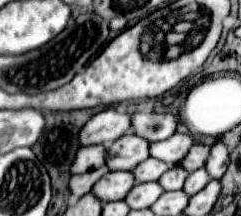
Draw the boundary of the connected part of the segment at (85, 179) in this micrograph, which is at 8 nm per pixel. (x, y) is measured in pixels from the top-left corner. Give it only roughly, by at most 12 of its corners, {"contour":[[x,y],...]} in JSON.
{"contour":[[107,165],[73,175],[69,181],[73,199],[93,189],[105,173]]}

